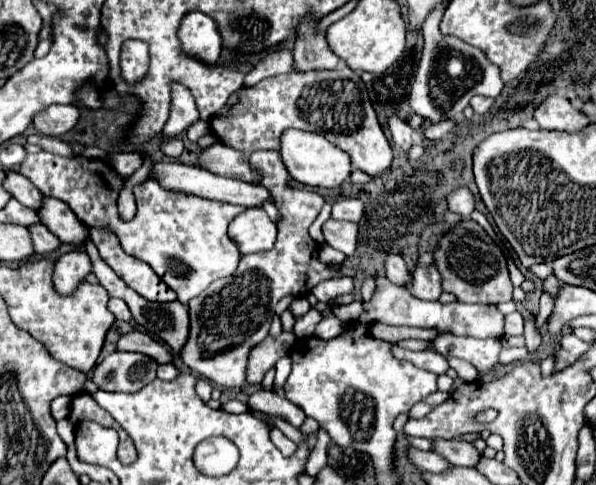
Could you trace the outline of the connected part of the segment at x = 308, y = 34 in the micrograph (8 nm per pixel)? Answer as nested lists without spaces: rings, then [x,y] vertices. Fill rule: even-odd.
[[[302,23],[302,37],[294,47],[294,71],[334,71],[340,67],[340,59],[330,51],[324,35],[316,35],[318,23]]]

